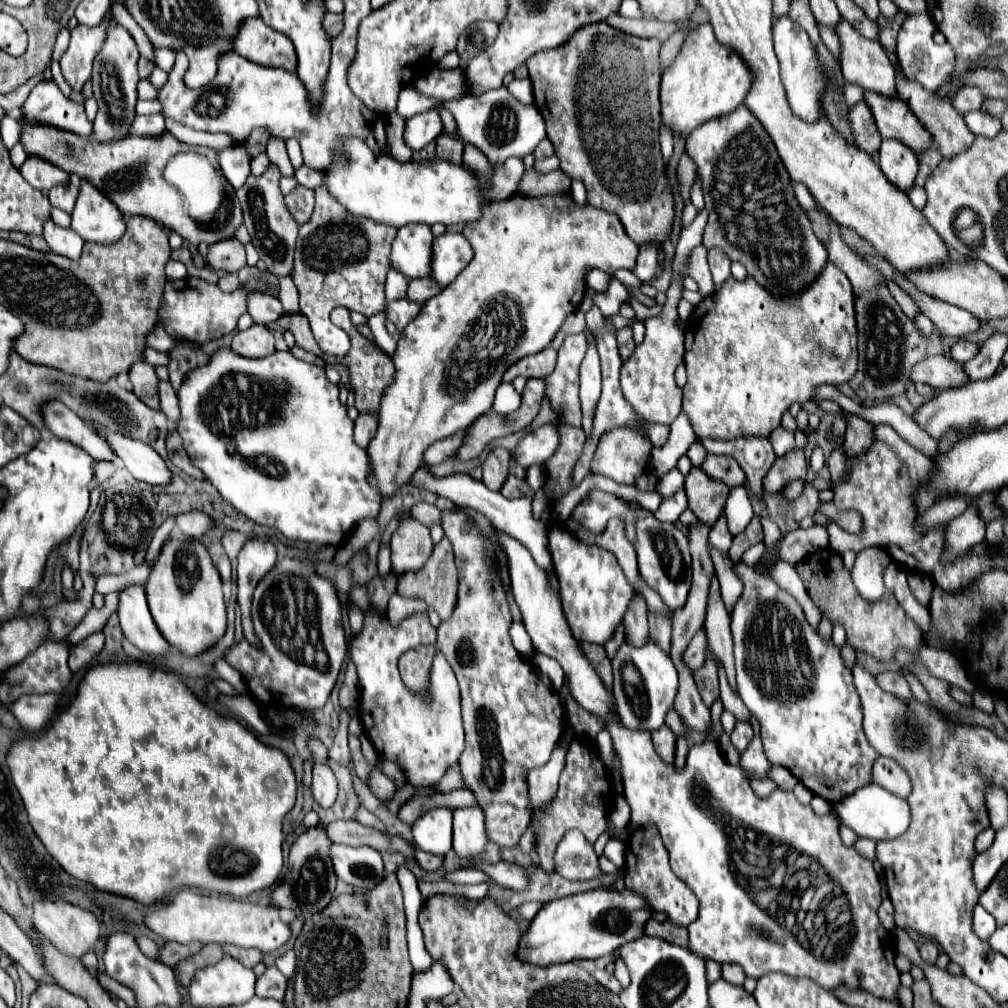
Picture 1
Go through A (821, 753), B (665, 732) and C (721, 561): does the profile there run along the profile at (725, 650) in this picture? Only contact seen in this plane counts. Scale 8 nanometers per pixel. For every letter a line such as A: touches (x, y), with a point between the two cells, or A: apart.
A: touches (733, 654)
B: apart
C: touches (721, 595)

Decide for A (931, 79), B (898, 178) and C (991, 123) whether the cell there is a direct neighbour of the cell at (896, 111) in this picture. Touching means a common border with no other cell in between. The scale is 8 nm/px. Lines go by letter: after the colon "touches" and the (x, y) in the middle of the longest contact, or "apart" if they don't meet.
A: apart
B: touches (901, 142)
C: apart

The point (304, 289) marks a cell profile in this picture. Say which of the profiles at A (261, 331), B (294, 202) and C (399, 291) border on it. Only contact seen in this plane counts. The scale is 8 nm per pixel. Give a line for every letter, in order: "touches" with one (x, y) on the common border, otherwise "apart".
A: apart
B: touches (313, 209)
C: touches (384, 286)

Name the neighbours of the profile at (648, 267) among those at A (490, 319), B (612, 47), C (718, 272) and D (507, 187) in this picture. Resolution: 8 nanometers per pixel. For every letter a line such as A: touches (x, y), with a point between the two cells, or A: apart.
A: touches (636, 258)
B: touches (650, 241)
C: apart
D: apart

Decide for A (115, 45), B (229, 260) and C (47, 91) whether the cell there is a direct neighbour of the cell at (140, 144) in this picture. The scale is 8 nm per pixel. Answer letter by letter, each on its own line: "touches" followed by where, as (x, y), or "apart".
A: touches (109, 140)
B: touches (222, 240)
C: touches (54, 127)

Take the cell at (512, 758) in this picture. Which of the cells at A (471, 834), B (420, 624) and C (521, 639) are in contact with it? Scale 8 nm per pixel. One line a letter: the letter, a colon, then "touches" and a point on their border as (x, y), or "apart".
A: touches (484, 823)
B: touches (460, 700)
C: touches (511, 639)

